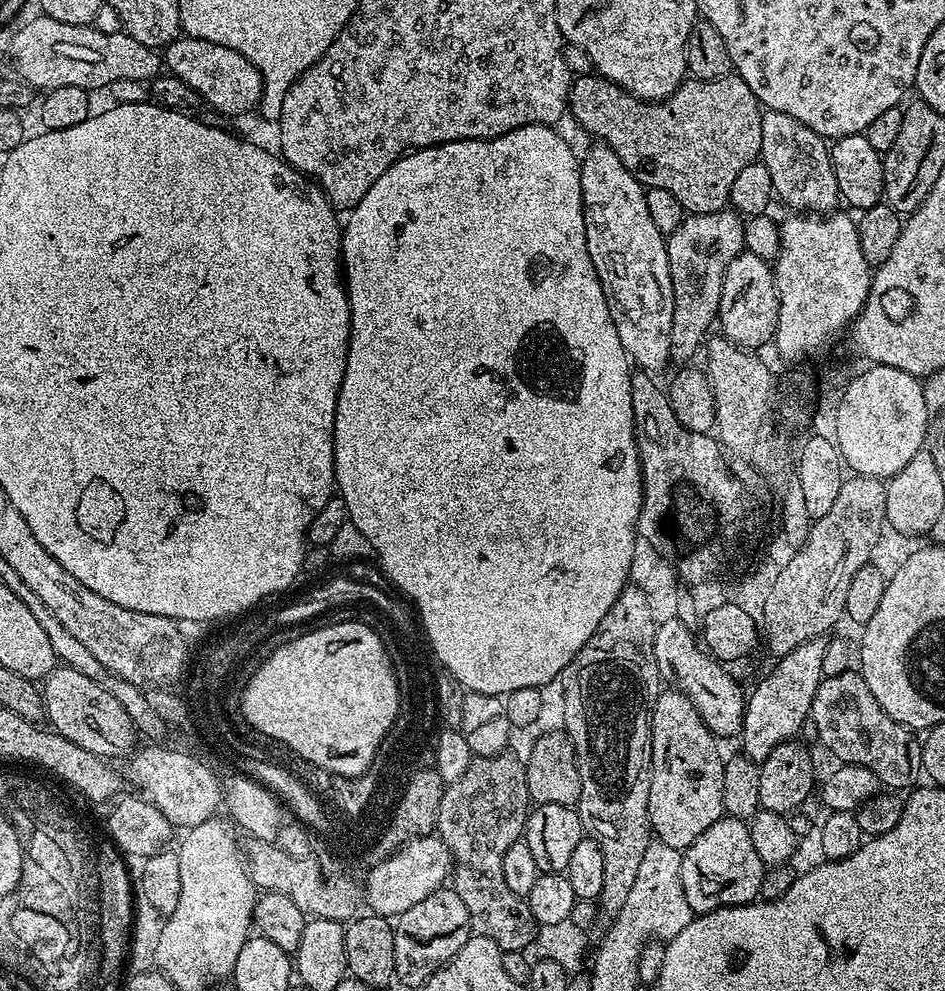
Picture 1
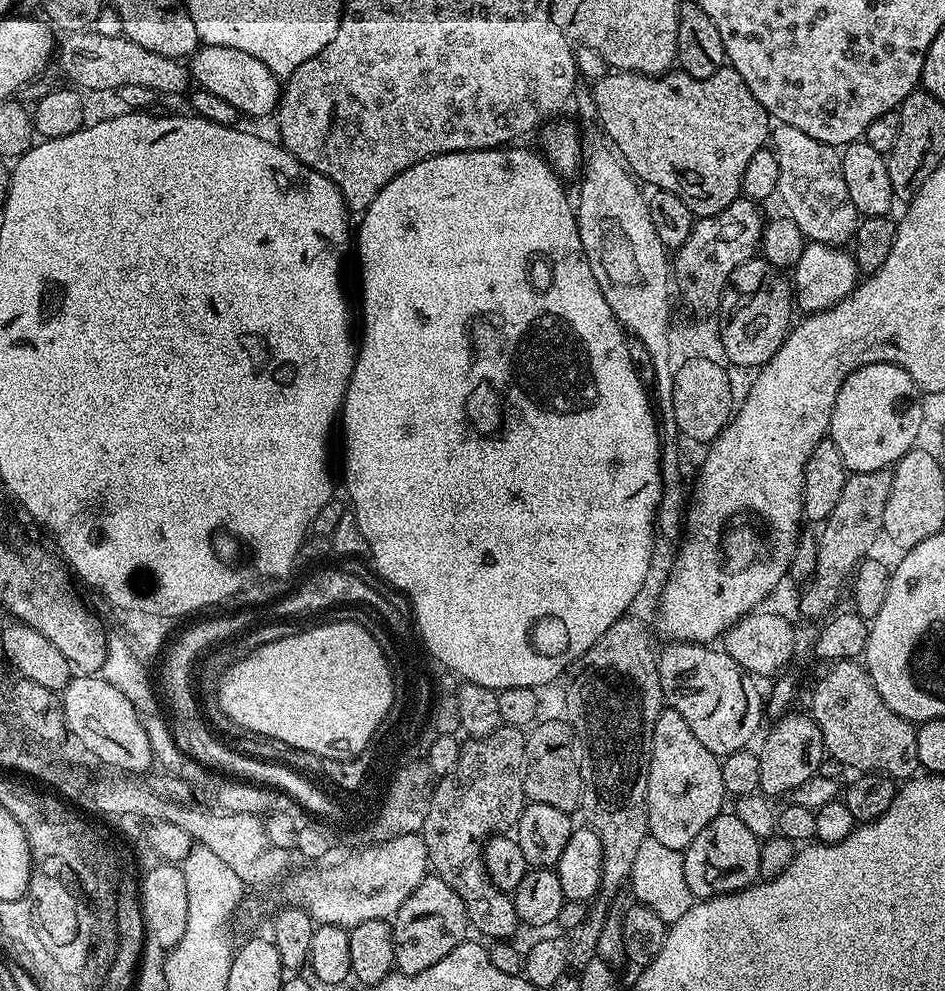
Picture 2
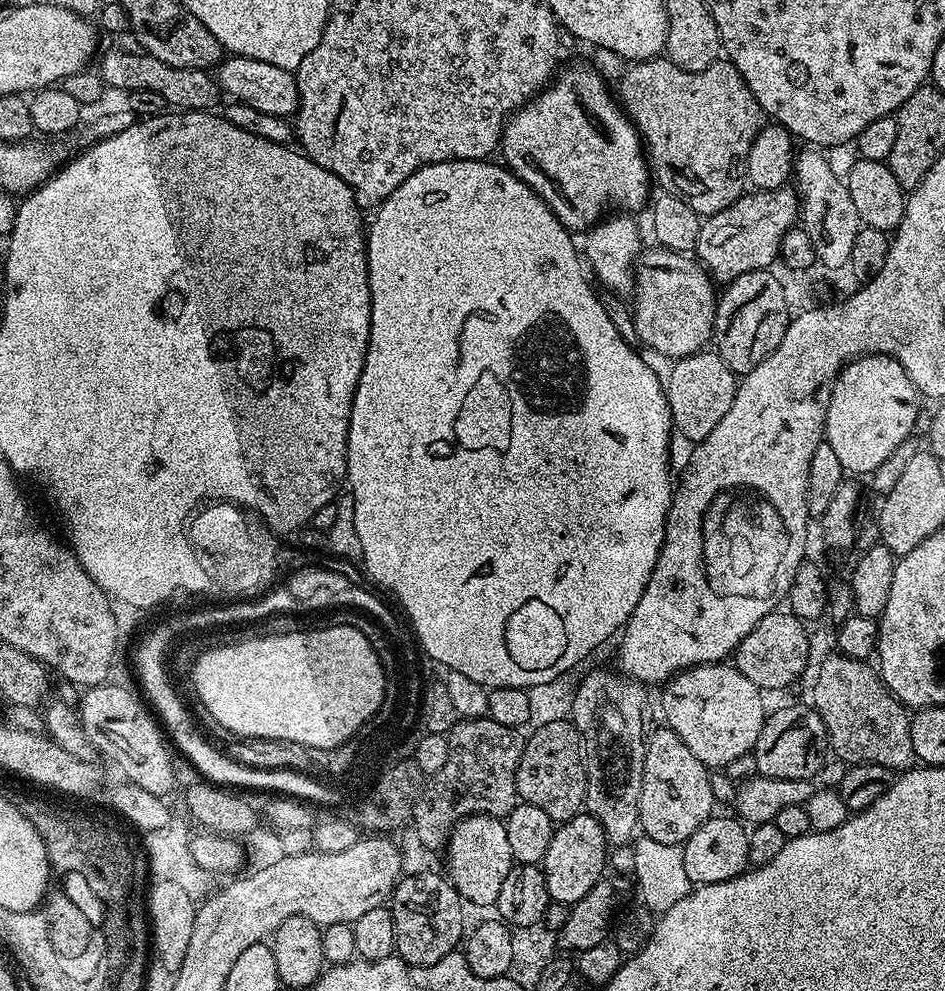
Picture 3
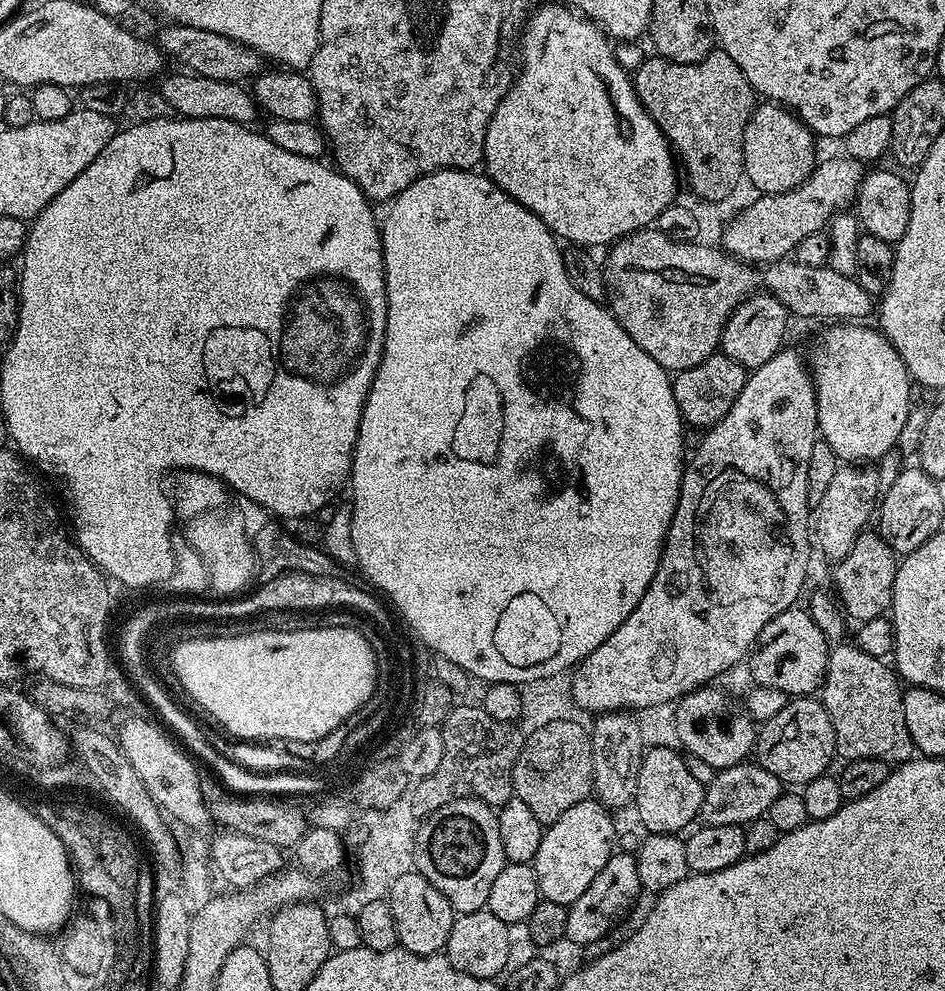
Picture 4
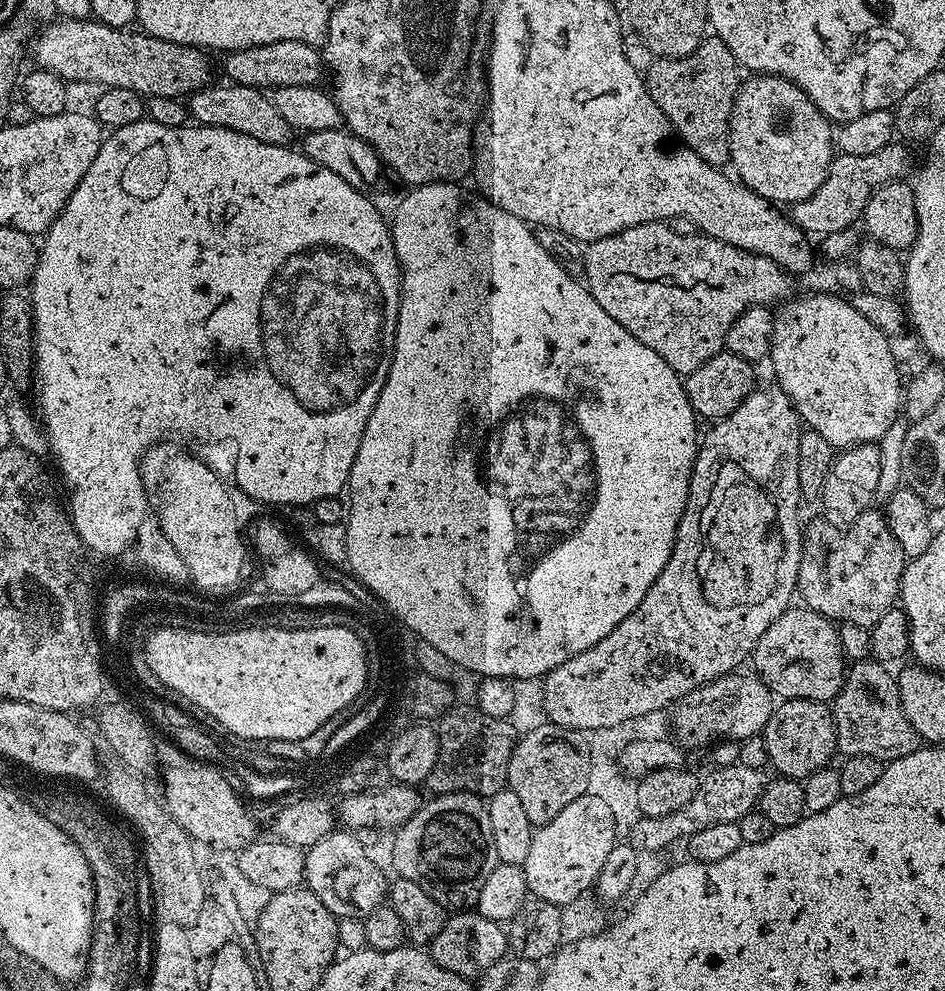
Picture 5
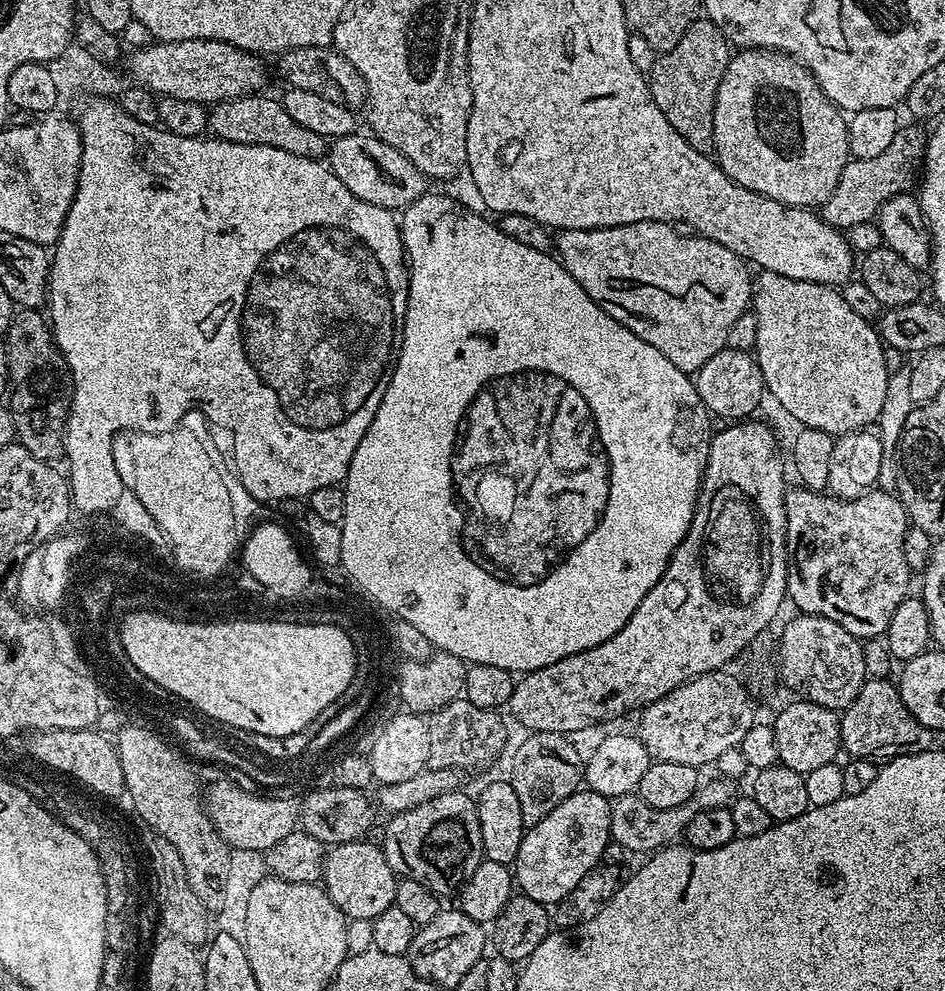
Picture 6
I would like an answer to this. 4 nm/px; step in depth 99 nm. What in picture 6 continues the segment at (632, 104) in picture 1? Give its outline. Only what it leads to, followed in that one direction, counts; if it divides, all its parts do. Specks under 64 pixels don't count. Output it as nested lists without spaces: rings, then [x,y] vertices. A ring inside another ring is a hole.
[[[697,18],[686,34],[682,34],[682,42],[678,42],[674,50],[657,55],[650,73],[653,102],[662,114],[666,114],[666,122],[670,122],[670,126],[699,152],[707,153],[713,147],[714,102],[729,59],[730,45],[718,26],[707,18]]]

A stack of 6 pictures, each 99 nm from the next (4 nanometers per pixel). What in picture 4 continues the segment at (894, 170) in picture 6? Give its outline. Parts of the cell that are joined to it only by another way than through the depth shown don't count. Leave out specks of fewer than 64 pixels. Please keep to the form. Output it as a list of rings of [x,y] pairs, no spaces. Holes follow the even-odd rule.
[[[843,154],[832,156],[829,160],[821,159],[813,168],[812,173],[794,190],[789,192],[773,192],[760,194],[753,204],[748,204],[724,228],[722,247],[730,256],[753,266],[767,266],[776,260],[783,260],[789,254],[795,253],[796,245],[807,235],[825,231],[826,225],[832,217],[851,209],[856,202],[856,195],[860,184],[864,181],[865,165],[858,160],[852,160]]]

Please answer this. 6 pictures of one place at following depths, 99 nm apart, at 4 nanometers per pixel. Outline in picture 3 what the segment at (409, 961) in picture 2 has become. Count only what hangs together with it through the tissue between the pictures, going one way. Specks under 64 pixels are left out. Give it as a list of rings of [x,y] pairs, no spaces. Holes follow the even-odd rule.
[[[436,872],[405,875],[392,889],[390,907],[394,918],[395,955],[414,966],[430,966],[461,947],[465,901],[456,893],[451,880]]]

